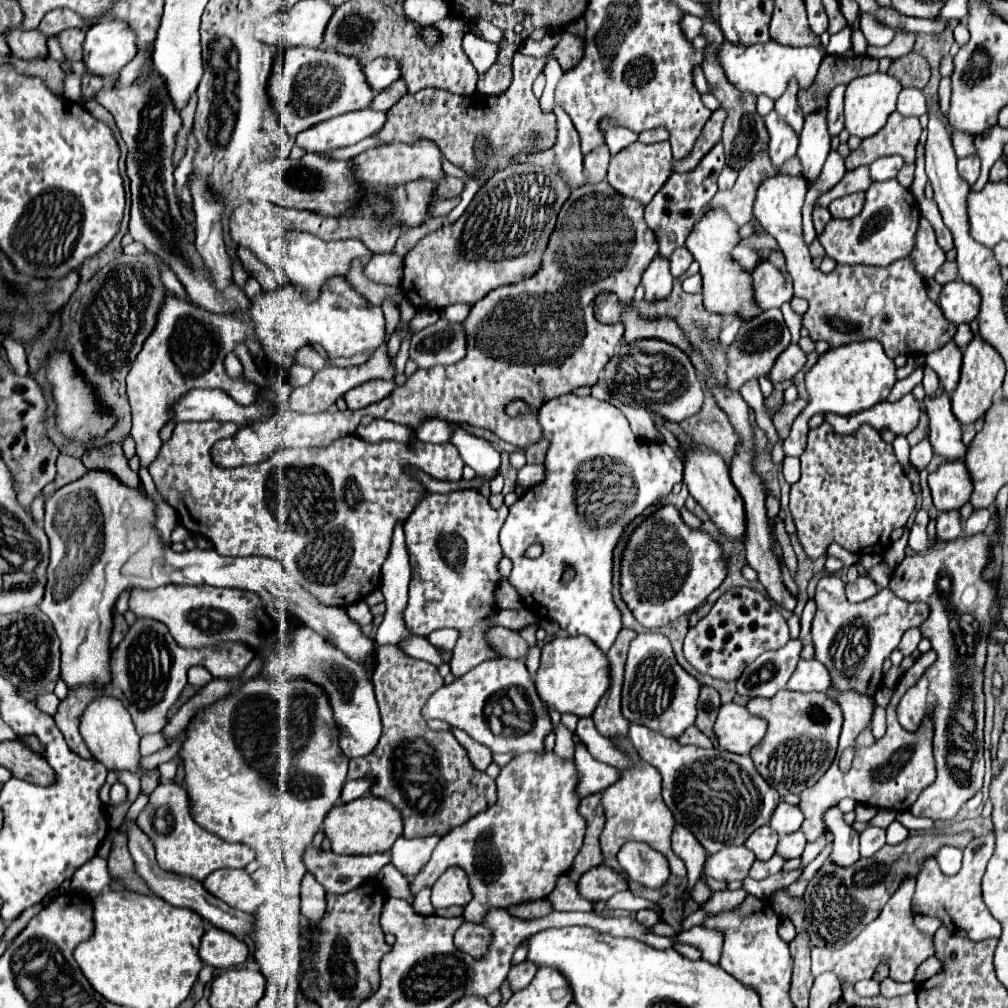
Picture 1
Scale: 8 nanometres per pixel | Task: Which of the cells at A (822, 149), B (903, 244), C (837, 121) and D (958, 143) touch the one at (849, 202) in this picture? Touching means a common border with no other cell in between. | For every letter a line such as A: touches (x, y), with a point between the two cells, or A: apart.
A: apart
B: touches (853, 216)
C: apart
D: apart

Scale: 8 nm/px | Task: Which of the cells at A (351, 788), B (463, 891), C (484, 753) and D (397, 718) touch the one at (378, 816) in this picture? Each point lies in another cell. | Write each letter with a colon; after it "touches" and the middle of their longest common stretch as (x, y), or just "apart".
A: touches (354, 799)
B: apart
C: apart
D: touches (394, 806)

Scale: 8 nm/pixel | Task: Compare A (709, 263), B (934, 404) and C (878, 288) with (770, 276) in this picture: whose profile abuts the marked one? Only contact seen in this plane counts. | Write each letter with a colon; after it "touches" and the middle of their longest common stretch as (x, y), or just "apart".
A: touches (753, 292)
B: apart
C: touches (793, 288)

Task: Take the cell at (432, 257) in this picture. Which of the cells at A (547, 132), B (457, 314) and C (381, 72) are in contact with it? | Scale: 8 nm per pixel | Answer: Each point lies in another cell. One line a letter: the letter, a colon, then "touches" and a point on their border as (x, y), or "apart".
A: touches (500, 168)
B: touches (455, 303)
C: apart

